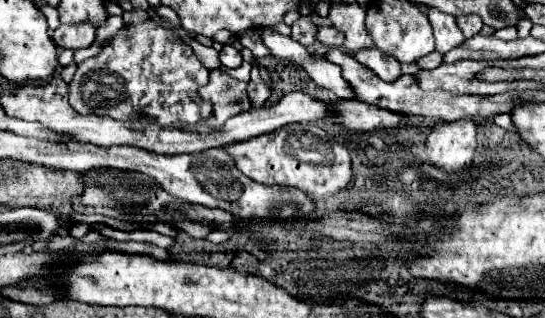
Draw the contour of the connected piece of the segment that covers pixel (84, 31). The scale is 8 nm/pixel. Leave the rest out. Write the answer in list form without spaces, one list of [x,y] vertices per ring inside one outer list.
[[[75,23],[75,25],[59,25],[53,31],[53,41],[59,47],[65,49],[81,49],[89,47],[95,41],[95,27],[89,27],[87,23]]]

